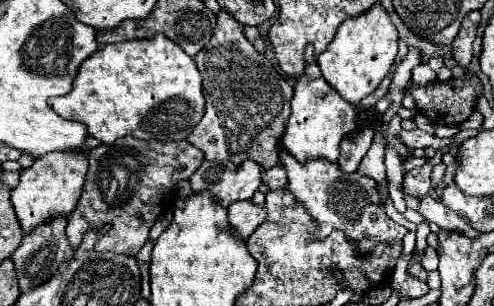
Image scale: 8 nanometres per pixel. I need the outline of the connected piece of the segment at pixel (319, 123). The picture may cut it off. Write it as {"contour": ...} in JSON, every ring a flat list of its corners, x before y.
{"contour":[[310,45,304,49,304,57,308,65,300,77,294,77,292,113,286,123,282,145,300,163,316,157,336,161,340,155,340,141,344,135,356,129,356,107,348,105,348,101,344,101,332,87,328,87,328,81,324,81,324,75,320,73,318,61,314,57,314,49,310,49]]}

